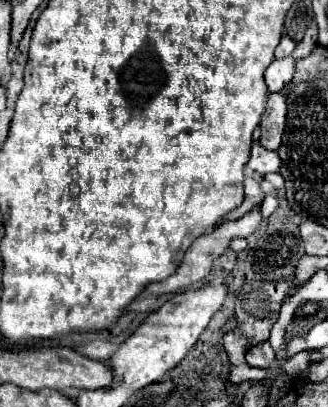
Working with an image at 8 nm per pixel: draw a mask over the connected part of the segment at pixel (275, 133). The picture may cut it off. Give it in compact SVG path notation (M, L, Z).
M289 85L287 89L269 95L267 99L267 109L261 117L261 137L259 143L269 149L269 151L277 151L281 145L281 137L283 137L283 129L285 129L285 99L287 99L287 91L293 85Z

